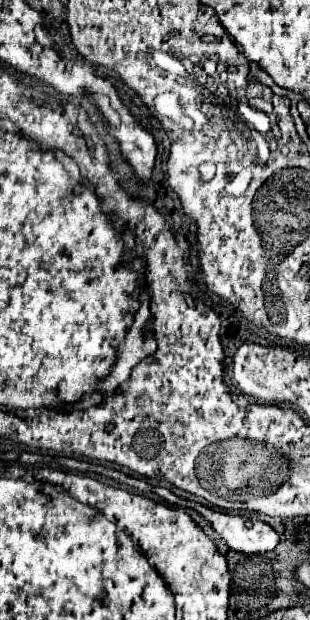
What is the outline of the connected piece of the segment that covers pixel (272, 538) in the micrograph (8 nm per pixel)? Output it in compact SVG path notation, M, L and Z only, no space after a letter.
M156 488L156 494L168 504L177 507L191 508L204 514L206 520L212 522L216 532L226 540L232 550L246 554L264 554L278 546L278 534L272 526L262 520L244 514L224 514L216 512L208 506L180 498L168 488Z

